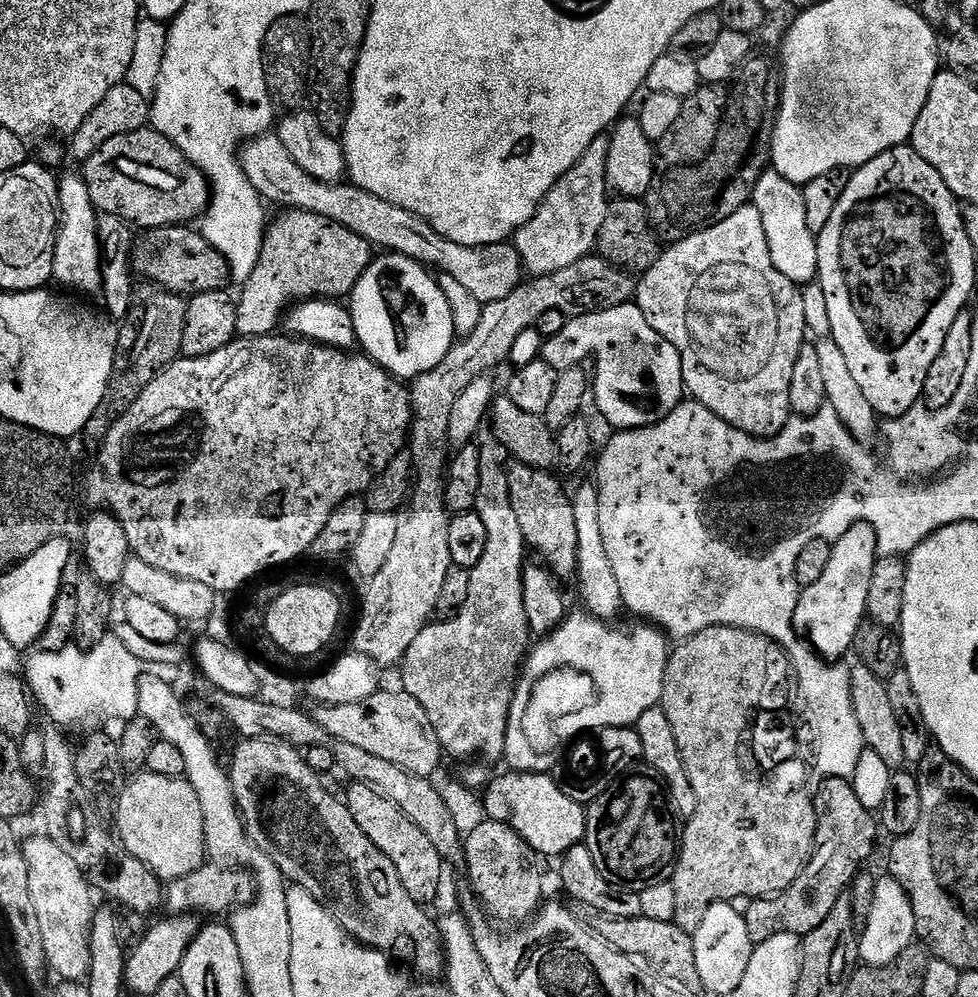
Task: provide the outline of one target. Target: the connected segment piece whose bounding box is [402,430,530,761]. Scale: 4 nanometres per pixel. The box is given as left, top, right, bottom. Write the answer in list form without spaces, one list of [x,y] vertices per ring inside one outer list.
[[[488,430],[481,431],[478,447],[478,498],[474,511],[478,518],[482,518],[482,526],[486,530],[486,550],[482,550],[482,559],[478,561],[478,566],[470,570],[470,594],[466,594],[466,602],[459,612],[443,622],[429,623],[428,627],[422,630],[422,634],[414,638],[414,646],[410,646],[402,661],[402,688],[415,698],[422,710],[426,710],[426,718],[430,718],[430,726],[434,726],[434,734],[438,734],[440,747],[447,755],[449,752],[452,756],[499,761],[504,754],[512,695],[516,692],[521,667],[530,651],[526,606],[522,606],[522,574],[526,563],[526,545],[522,528],[518,526],[517,515],[511,506],[506,467],[510,460],[508,451]]]

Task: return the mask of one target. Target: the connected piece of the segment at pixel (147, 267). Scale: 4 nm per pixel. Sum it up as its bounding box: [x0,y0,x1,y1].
[132,226,230,298]

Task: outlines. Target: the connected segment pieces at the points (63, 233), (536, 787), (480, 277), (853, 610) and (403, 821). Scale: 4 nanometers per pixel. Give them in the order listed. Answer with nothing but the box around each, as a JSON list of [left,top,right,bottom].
[[52,175,102,292],[482,771,588,858],[238,135,525,304],[793,523,880,662],[346,782,446,906]]

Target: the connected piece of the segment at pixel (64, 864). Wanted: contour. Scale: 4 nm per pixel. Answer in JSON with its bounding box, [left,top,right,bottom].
[23,834,94,981]

